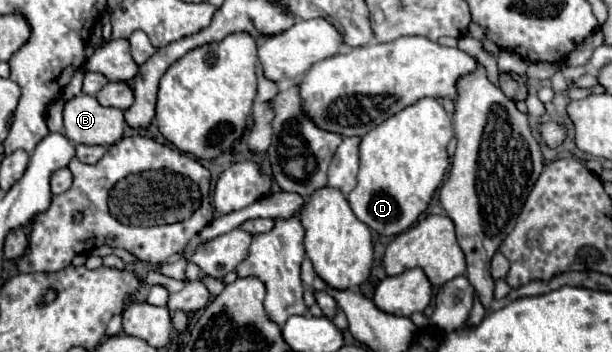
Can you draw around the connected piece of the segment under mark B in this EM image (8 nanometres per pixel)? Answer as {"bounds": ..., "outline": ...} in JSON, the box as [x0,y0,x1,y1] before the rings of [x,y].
{"bounds":[64,93,124,147],"outline":[[[82,93],[70,99],[64,107],[64,135],[74,143],[84,145],[104,145],[110,147],[122,139],[124,133],[124,113],[114,107],[102,107],[94,97]]]}

